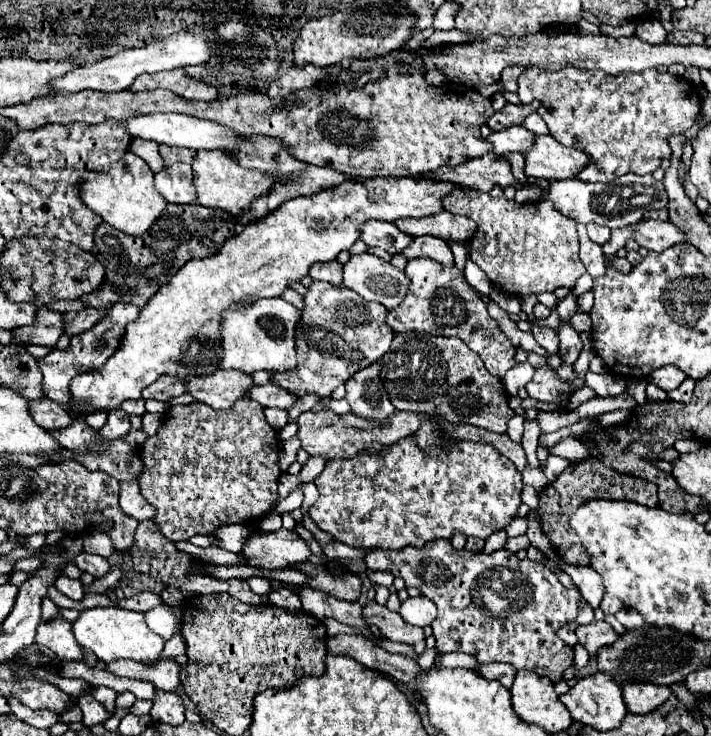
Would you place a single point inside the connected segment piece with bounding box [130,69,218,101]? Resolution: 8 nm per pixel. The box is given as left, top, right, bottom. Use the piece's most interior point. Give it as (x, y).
(177, 81)

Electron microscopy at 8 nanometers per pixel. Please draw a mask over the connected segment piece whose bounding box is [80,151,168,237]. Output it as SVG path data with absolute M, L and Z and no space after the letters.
M128 151L118 163L114 163L114 167L106 175L84 175L84 179L80 181L80 191L84 203L108 225L134 237L146 233L148 227L152 227L152 221L156 221L156 217L160 217L168 205L164 197L160 197L160 193L154 189L154 173L150 171L148 163L132 151Z

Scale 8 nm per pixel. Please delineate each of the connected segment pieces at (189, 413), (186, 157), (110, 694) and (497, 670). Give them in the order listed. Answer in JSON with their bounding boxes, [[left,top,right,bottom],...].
[[138,397,282,541],[160,145,196,165],[90,685,116,711],[476,663,516,689]]

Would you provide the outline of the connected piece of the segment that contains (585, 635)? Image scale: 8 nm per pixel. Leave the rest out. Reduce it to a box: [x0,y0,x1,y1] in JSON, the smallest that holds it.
[576,621,618,657]

